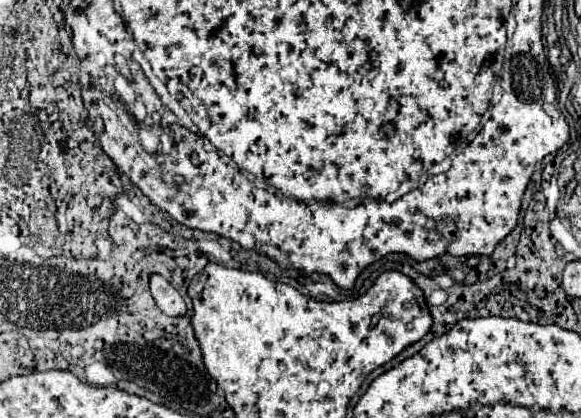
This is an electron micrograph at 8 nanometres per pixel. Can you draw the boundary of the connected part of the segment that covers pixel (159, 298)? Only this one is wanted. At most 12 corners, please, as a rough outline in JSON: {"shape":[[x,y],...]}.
{"shape":[[151,275],[151,293],[159,309],[183,317],[187,305],[161,275]]}

